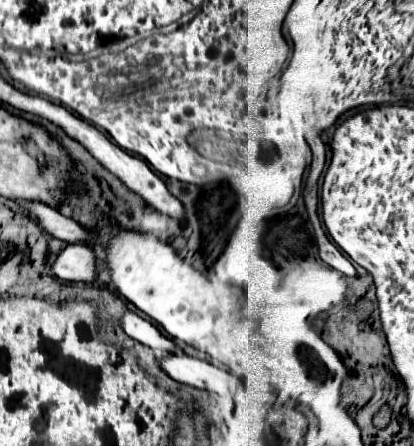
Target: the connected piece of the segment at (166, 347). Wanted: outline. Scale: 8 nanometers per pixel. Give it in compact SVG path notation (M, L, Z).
M126 312L124 320L122 320L122 328L124 332L142 342L144 346L150 346L152 350L156 350L158 354L178 354L182 352L174 340L162 336L162 332L148 320L144 320L142 316L138 316L136 312Z

